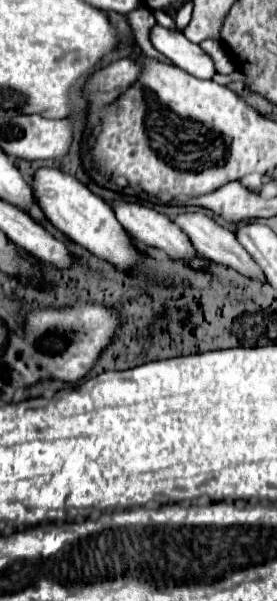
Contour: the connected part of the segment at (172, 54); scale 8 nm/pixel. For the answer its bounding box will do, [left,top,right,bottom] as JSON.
[150,25,216,79]

